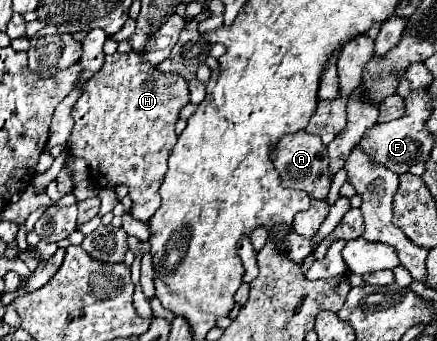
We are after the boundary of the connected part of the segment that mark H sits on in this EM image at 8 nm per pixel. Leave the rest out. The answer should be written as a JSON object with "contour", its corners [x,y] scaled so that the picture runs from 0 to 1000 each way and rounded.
{"contour":[[[263,150],[259,161],[240,161],[236,196],[190,249],[185,284],[162,320],[162,343],[172,367],[153,408],[153,437],[158,449],[199,472],[204,519],[222,548],[263,554],[291,543],[295,578],[304,589],[295,625],[304,630],[304,642],[336,654],[368,601],[364,543],[382,501],[387,443],[405,419],[400,361],[410,349],[410,326],[428,302],[432,302],[432,267],[428,267],[428,238],[419,226],[400,214],[368,214],[355,196],[327,185],[327,155]]]}

